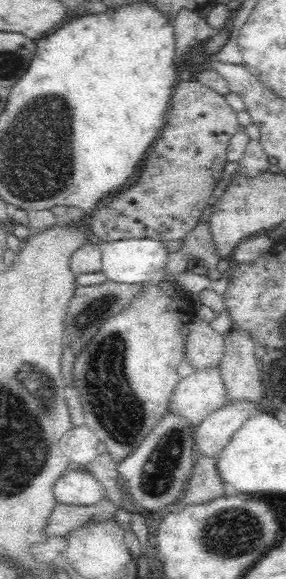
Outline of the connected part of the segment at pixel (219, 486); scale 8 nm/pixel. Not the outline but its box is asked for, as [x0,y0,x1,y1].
[177,455,229,507]

